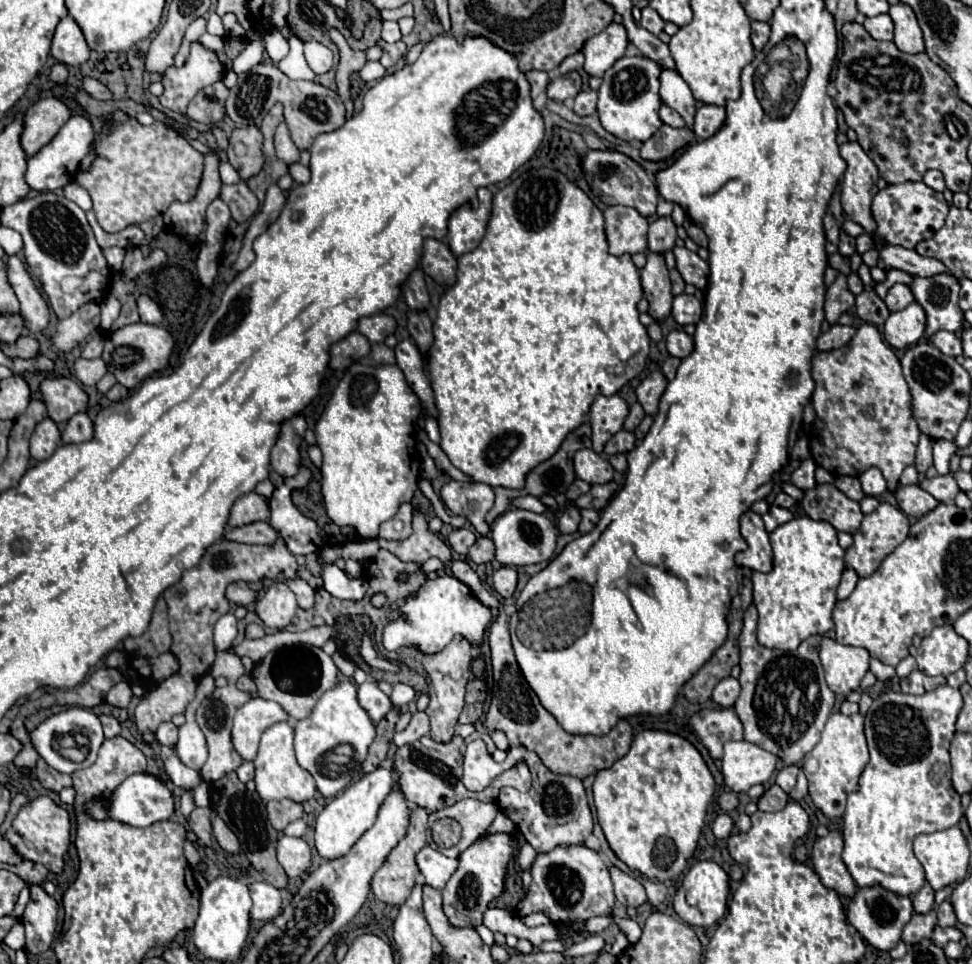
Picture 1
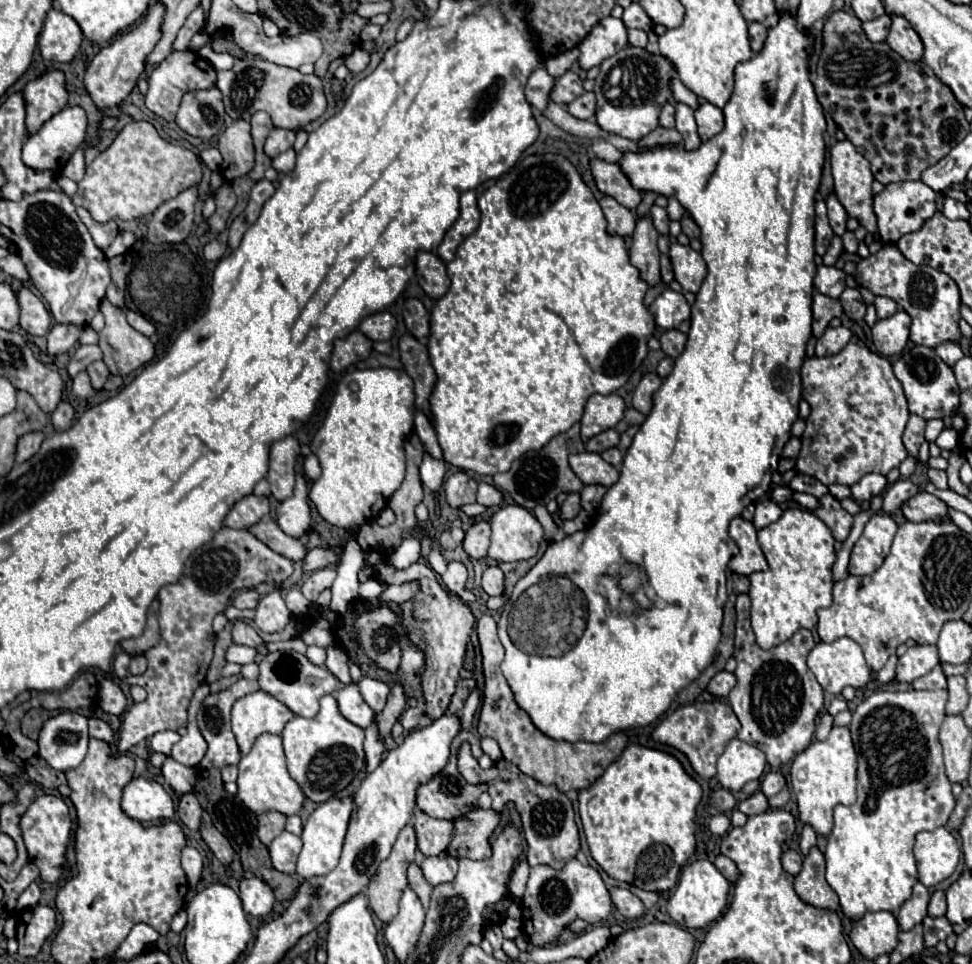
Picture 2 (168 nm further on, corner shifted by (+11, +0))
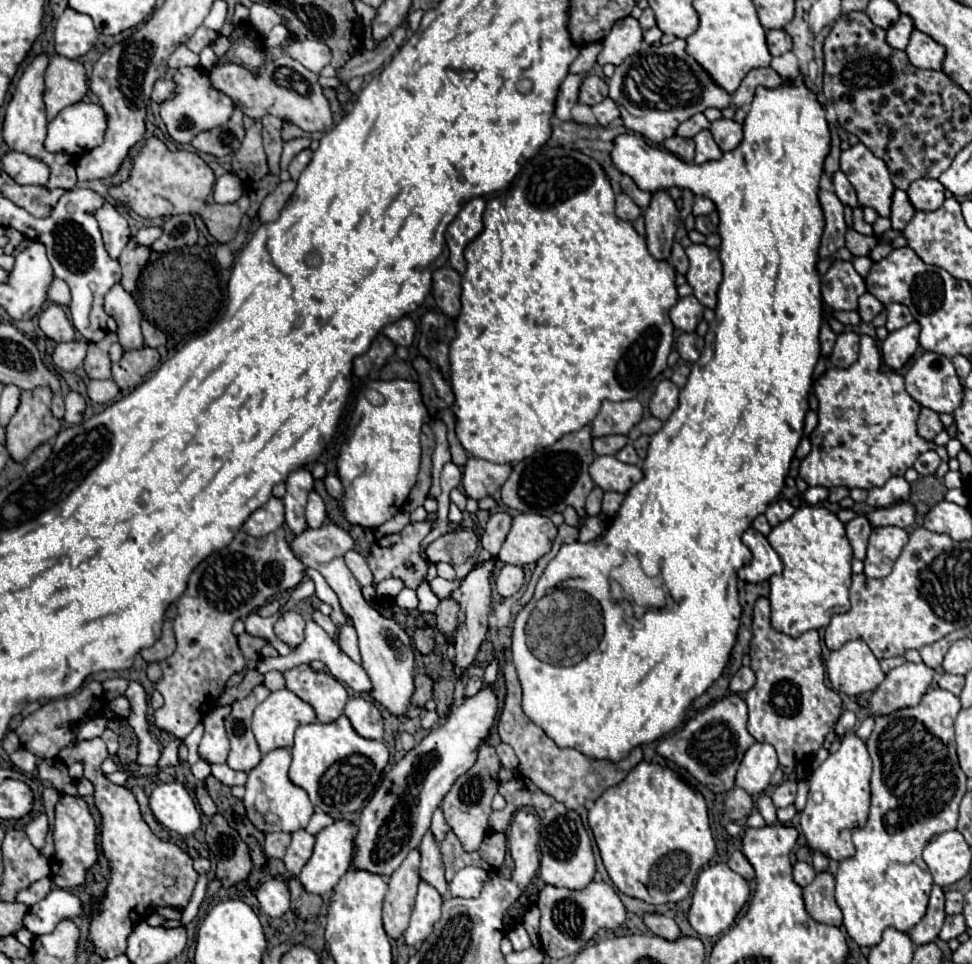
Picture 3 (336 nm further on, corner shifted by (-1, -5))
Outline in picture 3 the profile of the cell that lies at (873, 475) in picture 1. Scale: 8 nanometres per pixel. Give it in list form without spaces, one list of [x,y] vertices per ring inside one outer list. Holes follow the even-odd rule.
[[[893,476],[881,488],[871,488],[867,504],[873,508],[883,508],[899,502],[907,502],[911,496],[911,486],[903,476]]]

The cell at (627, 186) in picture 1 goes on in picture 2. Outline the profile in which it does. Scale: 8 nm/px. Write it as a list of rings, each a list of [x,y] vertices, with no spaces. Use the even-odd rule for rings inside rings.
[[[591,159],[591,175],[597,189],[603,195],[613,197],[629,211],[635,211],[641,203],[641,191],[635,191],[627,175],[617,163],[607,163],[601,159]]]

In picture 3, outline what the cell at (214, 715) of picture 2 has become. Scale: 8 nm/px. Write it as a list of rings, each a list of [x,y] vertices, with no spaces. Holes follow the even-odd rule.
[[[259,684],[247,698],[237,700],[231,706],[233,710],[231,710],[231,716],[225,720],[225,728],[227,728],[229,742],[231,742],[231,752],[229,752],[227,764],[233,770],[249,772],[261,762],[261,750],[251,732],[251,718],[253,718],[253,710],[269,694],[271,694],[271,690],[265,684]]]

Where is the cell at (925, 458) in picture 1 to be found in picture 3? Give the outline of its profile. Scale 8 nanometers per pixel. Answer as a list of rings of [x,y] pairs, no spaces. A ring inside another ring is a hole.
[[[921,408],[919,420],[917,420],[917,430],[919,436],[923,436],[925,440],[933,440],[945,426],[939,420],[937,412],[931,412],[931,408]]]

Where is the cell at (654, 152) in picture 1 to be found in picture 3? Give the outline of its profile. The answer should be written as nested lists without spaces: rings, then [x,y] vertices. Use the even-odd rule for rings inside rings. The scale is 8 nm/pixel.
[[[673,136],[663,146],[669,152],[673,152],[677,158],[681,158],[685,162],[693,162],[693,156],[695,156],[695,142],[693,140],[687,140],[687,138],[681,138],[681,136]]]

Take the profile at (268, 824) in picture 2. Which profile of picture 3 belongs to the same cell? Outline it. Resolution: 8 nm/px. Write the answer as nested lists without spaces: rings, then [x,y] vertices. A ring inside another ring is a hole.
[[[275,832],[275,834],[267,834],[265,838],[265,854],[269,858],[275,858],[275,860],[281,860],[285,856],[285,850],[291,842],[291,836],[285,834],[285,832]]]

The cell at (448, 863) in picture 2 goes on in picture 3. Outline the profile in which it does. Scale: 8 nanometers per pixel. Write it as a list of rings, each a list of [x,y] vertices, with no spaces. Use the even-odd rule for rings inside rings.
[[[463,868],[449,884],[449,892],[459,898],[475,898],[479,896],[485,880],[489,880],[489,874],[483,868]]]

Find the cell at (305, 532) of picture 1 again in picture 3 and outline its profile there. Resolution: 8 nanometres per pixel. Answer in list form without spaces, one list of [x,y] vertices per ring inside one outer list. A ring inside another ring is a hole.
[[[315,490],[309,494],[309,502],[307,502],[305,516],[307,516],[309,528],[319,528],[325,522],[325,516],[327,516],[325,514],[325,504],[323,504],[321,496]]]

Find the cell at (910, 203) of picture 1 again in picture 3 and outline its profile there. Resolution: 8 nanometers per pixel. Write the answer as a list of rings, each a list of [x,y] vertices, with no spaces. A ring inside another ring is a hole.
[[[927,178],[911,182],[907,194],[917,210],[937,210],[945,200],[943,184],[939,184],[939,180],[927,180]]]

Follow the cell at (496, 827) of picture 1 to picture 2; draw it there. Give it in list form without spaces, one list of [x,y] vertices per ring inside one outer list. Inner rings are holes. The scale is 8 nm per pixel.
[[[475,809],[455,821],[455,837],[451,845],[447,847],[445,853],[441,855],[451,855],[451,857],[469,857],[469,859],[487,859],[491,855],[491,835],[499,825],[499,813],[493,809]]]

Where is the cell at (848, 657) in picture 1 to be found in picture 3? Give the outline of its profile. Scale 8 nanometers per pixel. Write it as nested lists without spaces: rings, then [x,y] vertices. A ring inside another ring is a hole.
[[[863,640],[847,642],[839,650],[831,652],[825,662],[825,670],[831,688],[847,696],[871,692],[885,678],[879,660]]]

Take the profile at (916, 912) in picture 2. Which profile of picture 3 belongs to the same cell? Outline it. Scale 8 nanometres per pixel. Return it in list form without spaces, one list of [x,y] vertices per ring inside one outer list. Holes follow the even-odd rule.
[[[935,884],[931,890],[931,898],[929,898],[929,908],[927,914],[921,918],[921,922],[909,930],[909,938],[913,940],[915,946],[923,946],[929,944],[937,938],[939,930],[943,928],[943,920],[945,920],[945,900],[943,900],[943,890]]]

